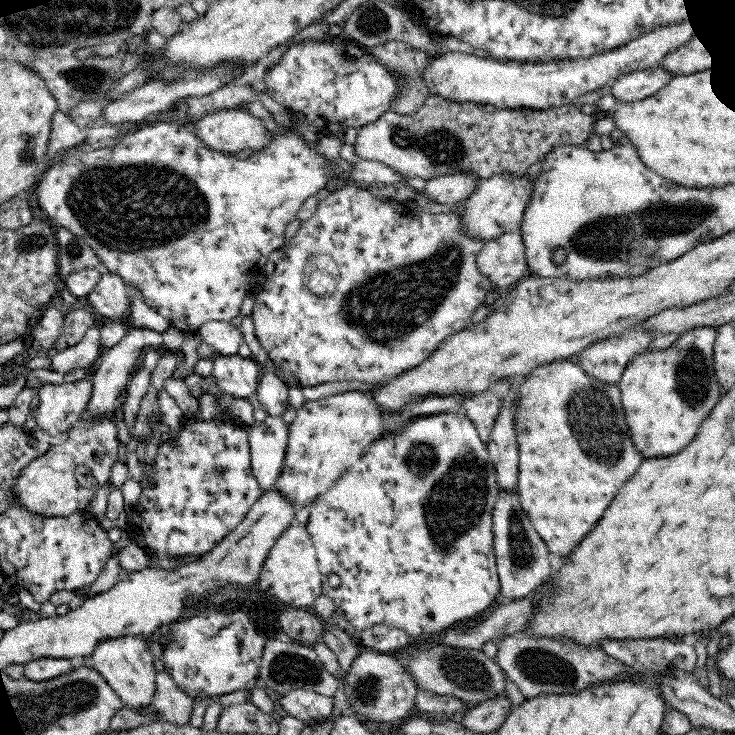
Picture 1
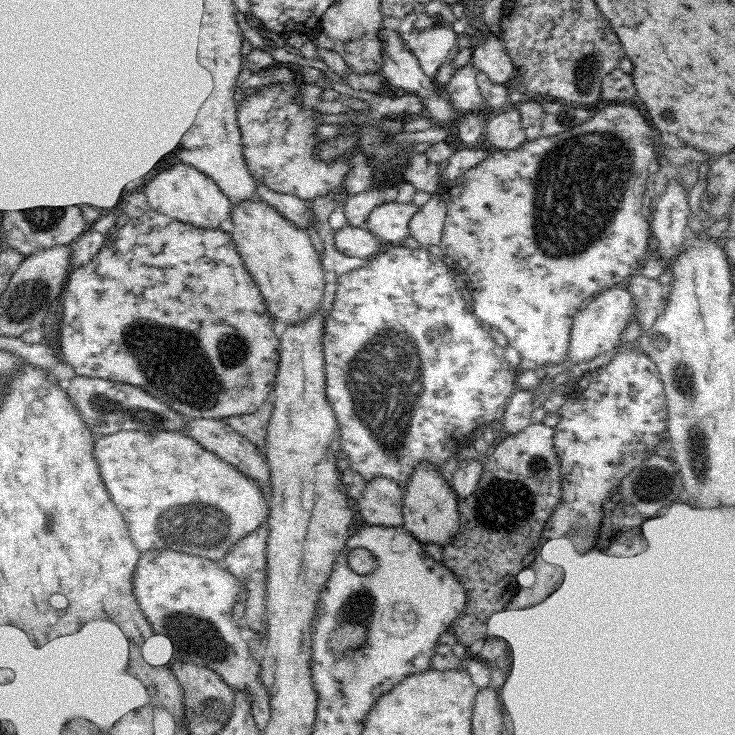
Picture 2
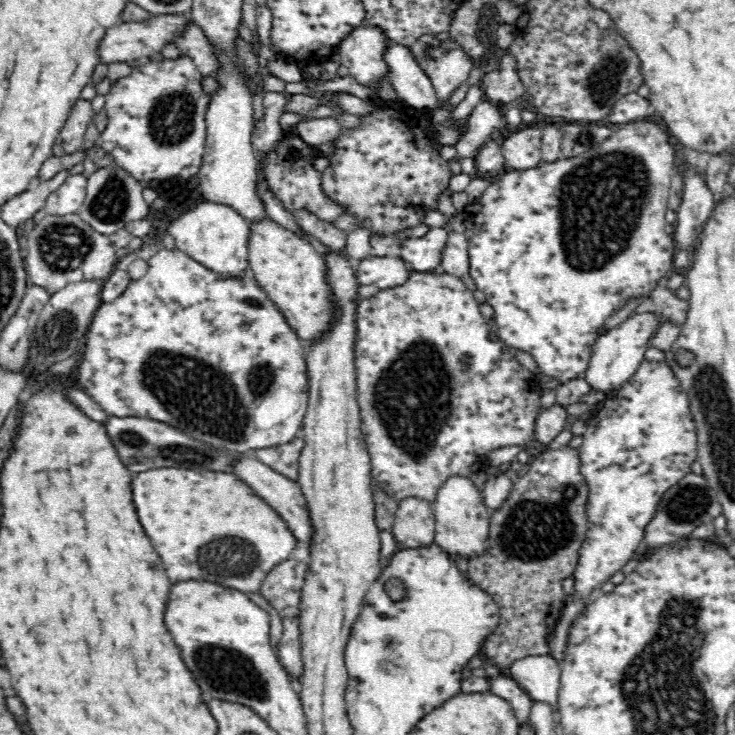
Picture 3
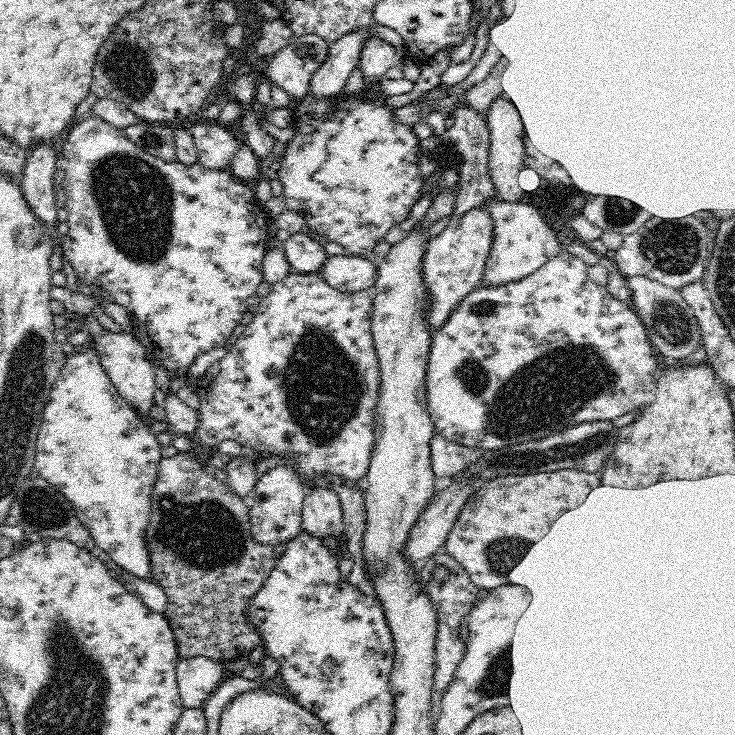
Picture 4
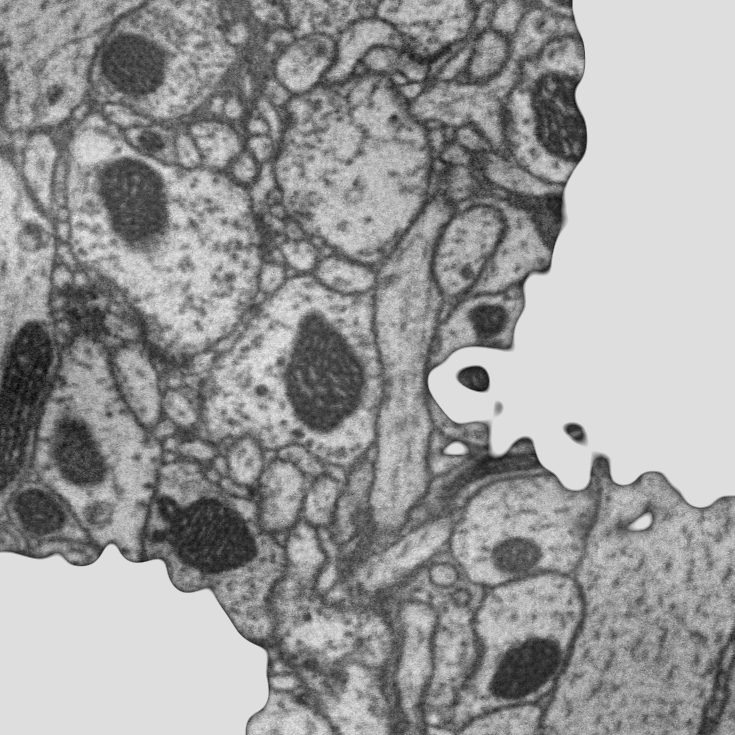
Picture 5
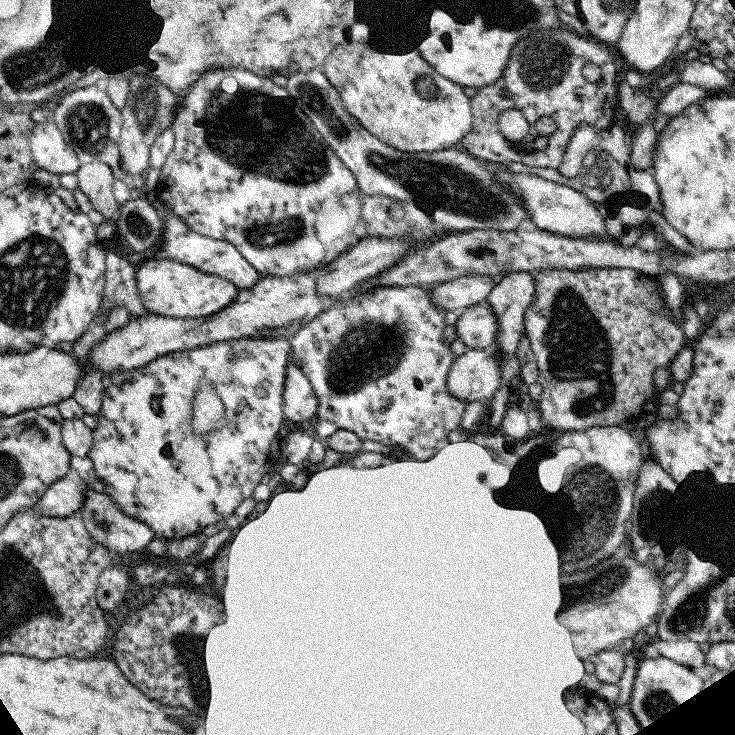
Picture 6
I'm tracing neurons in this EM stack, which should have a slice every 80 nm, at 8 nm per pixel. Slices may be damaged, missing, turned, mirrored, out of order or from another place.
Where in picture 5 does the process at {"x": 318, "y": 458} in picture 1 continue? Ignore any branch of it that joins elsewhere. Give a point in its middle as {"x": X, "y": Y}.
{"x": 470, "y": 239}

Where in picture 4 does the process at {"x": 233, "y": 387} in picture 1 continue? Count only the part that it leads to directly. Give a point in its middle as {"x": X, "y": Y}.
{"x": 307, "y": 256}

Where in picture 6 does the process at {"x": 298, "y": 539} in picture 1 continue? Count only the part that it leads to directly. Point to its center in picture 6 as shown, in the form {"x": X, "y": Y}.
{"x": 215, "y": 255}

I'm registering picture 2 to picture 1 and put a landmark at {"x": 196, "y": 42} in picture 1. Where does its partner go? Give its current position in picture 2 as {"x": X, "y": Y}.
{"x": 705, "y": 315}

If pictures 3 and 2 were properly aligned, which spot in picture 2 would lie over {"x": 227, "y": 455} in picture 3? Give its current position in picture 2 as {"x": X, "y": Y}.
{"x": 196, "y": 422}

